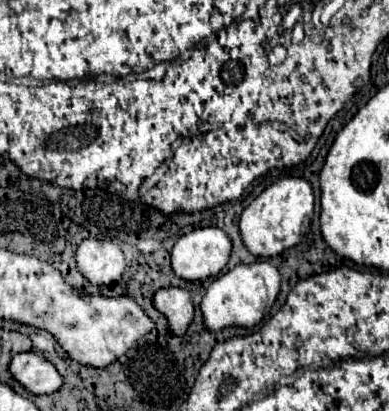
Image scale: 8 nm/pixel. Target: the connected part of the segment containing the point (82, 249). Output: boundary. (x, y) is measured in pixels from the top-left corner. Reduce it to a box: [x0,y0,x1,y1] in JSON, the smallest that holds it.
[77,239,125,285]

